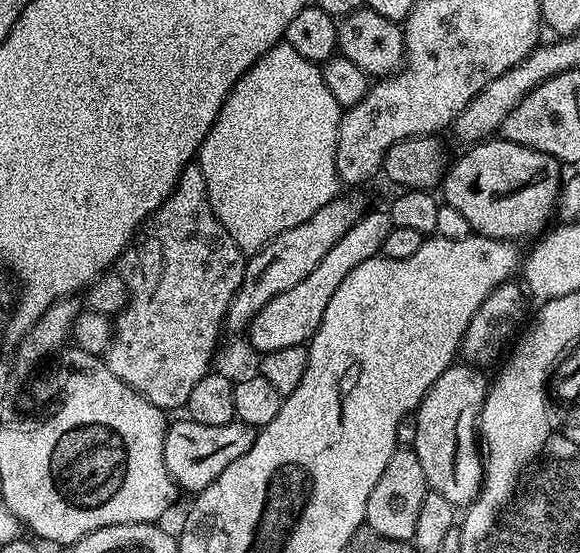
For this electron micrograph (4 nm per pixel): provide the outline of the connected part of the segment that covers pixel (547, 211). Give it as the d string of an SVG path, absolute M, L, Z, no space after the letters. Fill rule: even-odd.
M490 137L472 144L466 151L469 151L466 155L461 155L454 163L453 160L449 163L445 172L444 202L448 207L459 209L459 213L467 217L469 228L478 235L510 241L522 241L521 239L527 238L528 235L540 236L550 226L549 218L552 220L557 210L557 196L561 194L563 182L562 164L547 153L532 151L530 147L500 137Z

